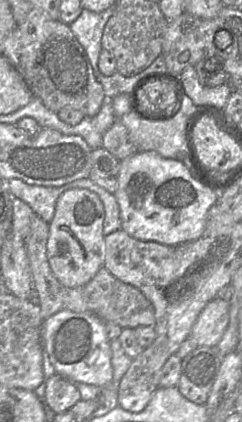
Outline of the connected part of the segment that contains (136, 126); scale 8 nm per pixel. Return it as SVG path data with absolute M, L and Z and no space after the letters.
M186 96L182 102L177 98L180 104L179 111L171 118L165 118L163 120L149 120L141 116L133 109L122 116L120 121L127 129L129 138L134 144L138 152L155 151L160 156L169 159L179 160L181 162L182 157L186 156L186 142L184 137L184 128L186 123L192 119L191 114L195 105Z

